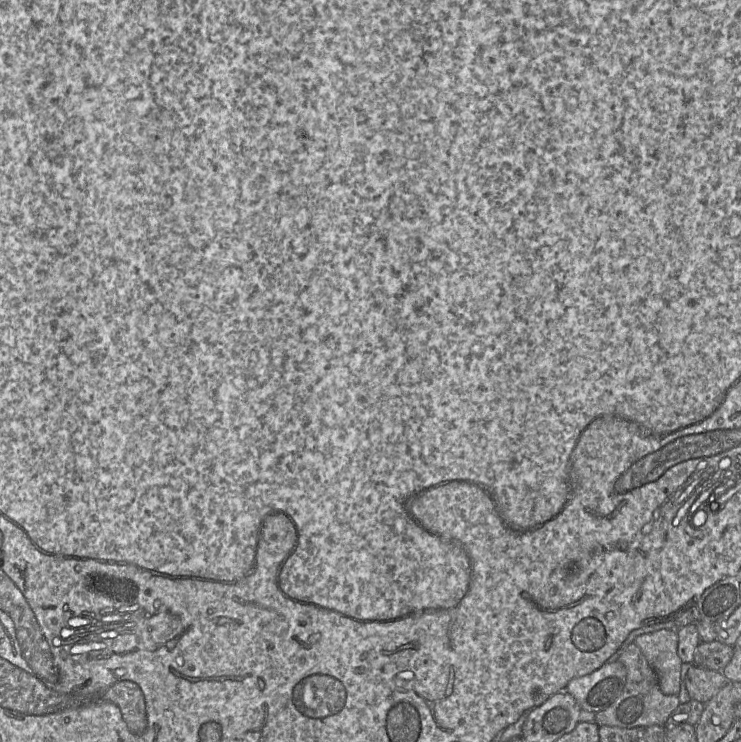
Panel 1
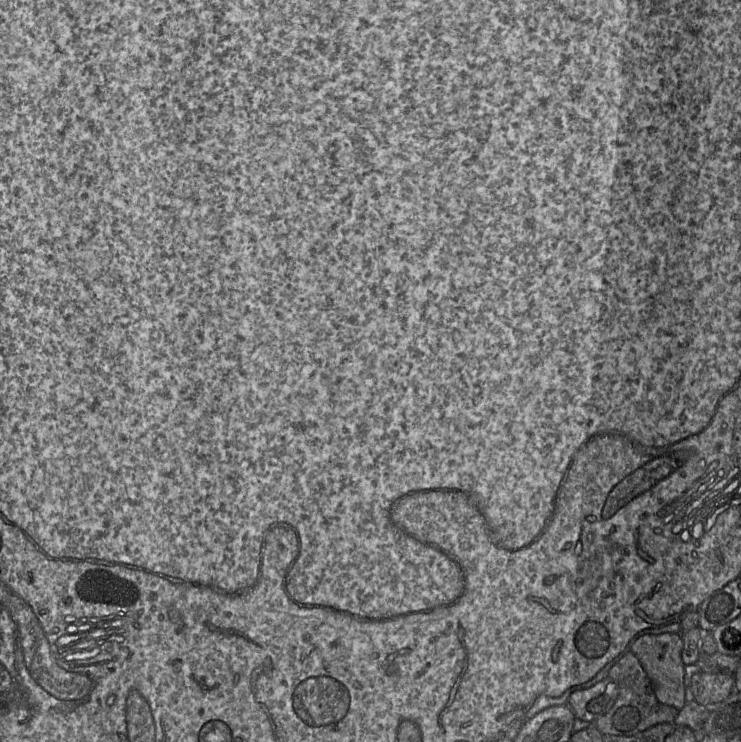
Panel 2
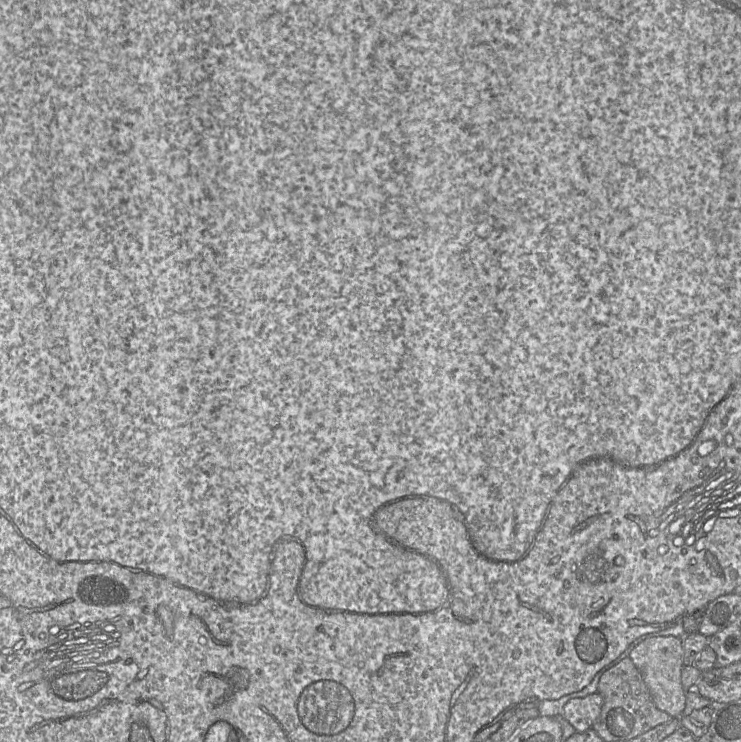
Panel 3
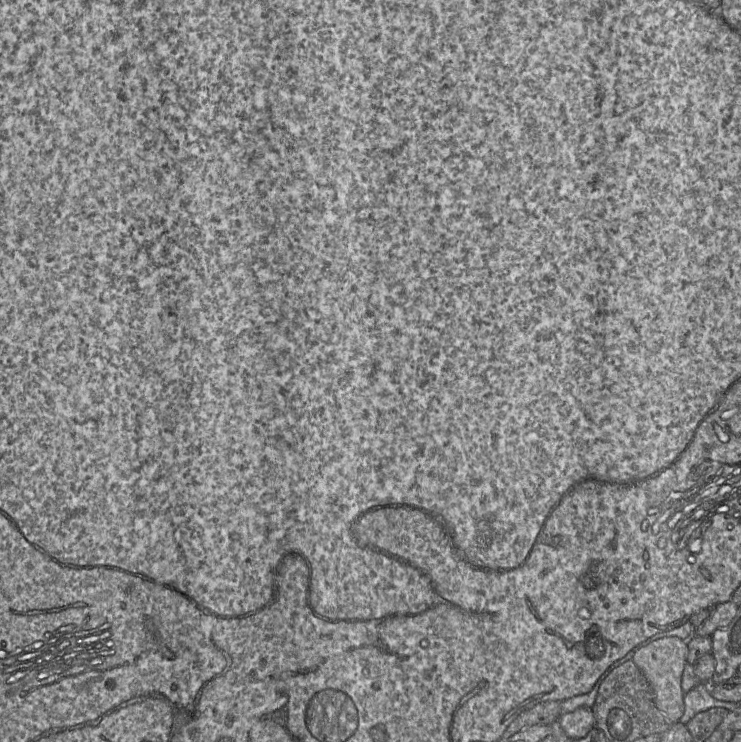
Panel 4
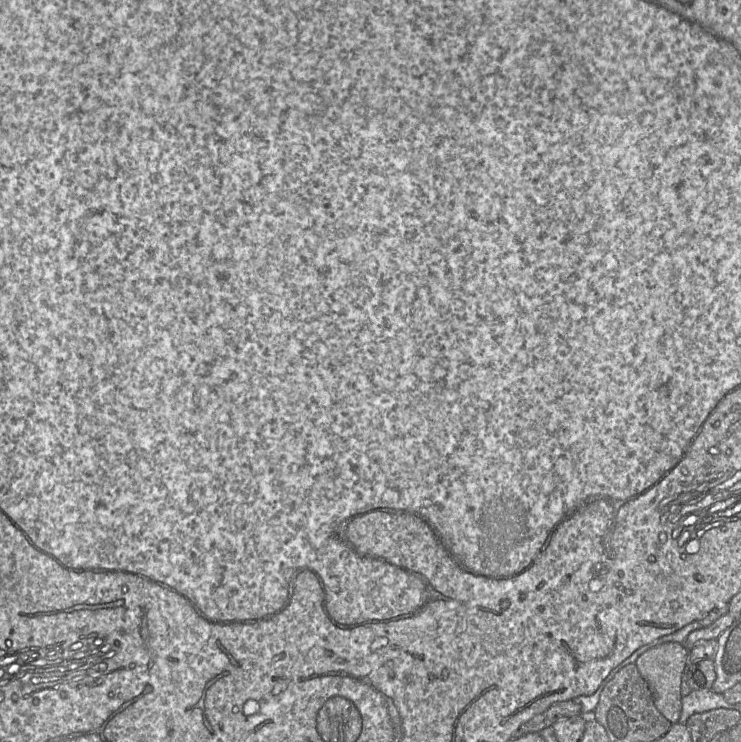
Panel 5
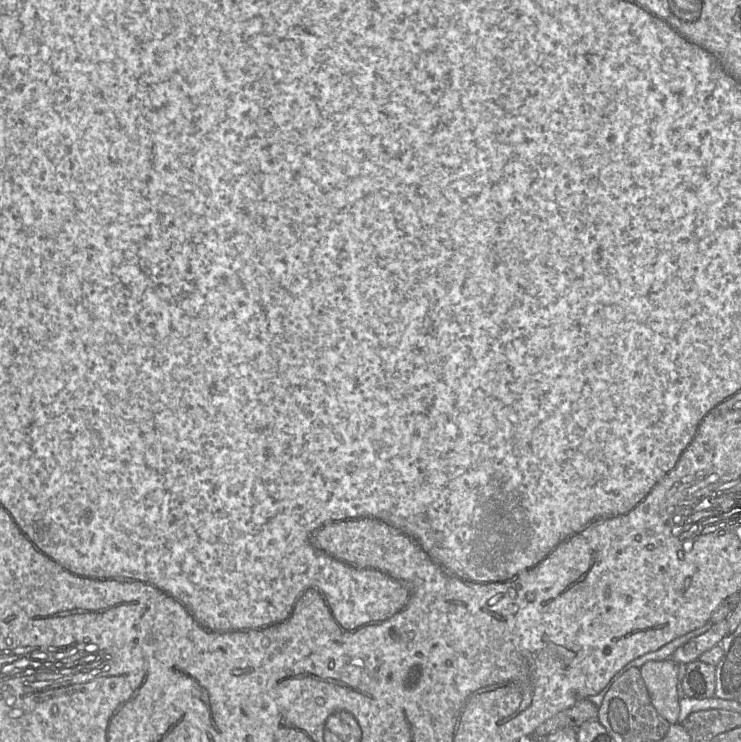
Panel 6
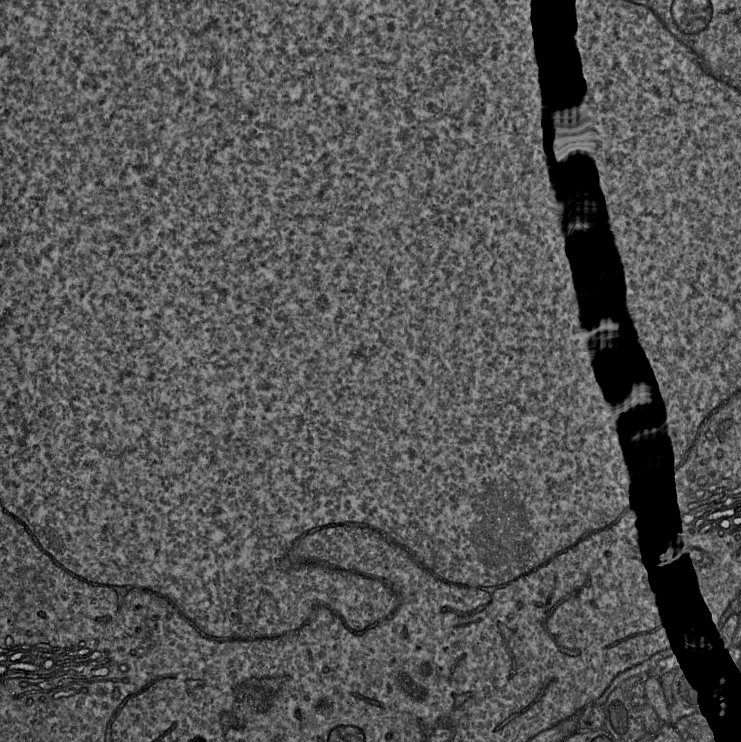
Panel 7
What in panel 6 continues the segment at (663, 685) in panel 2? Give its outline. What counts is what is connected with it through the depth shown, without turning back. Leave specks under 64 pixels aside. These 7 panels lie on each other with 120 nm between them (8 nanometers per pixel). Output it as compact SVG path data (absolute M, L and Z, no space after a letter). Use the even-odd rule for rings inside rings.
M672 659L647 661L640 668L656 711L669 724L678 723L680 698L677 692L678 664Z

